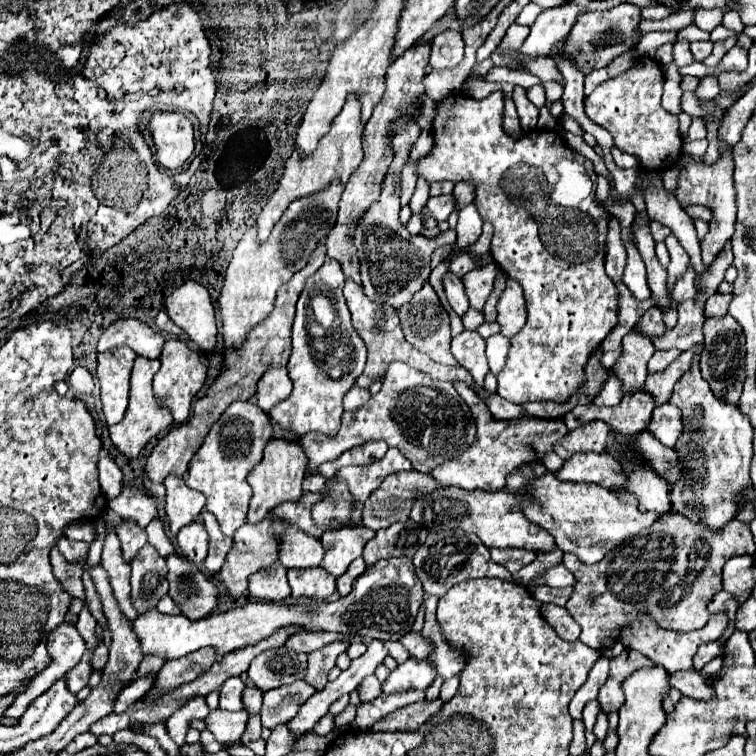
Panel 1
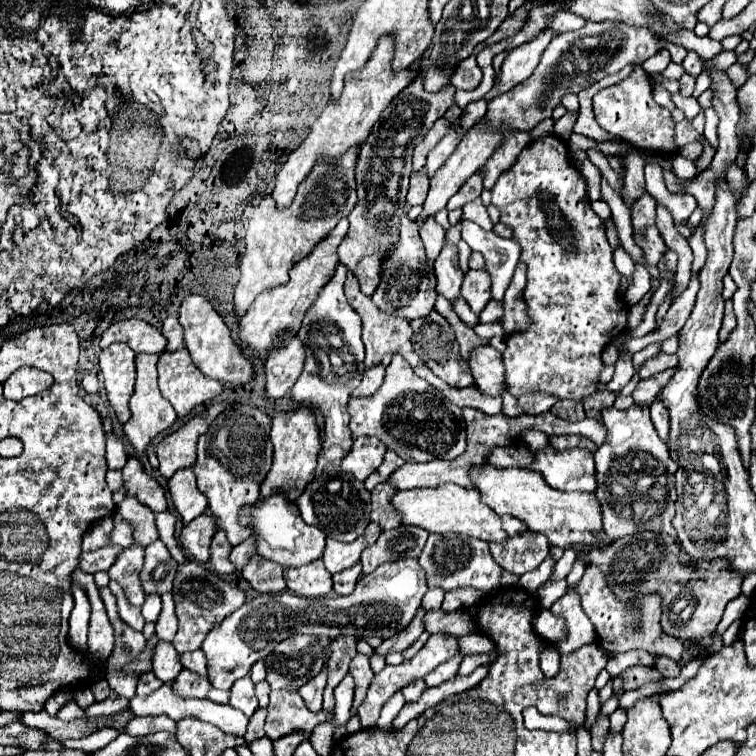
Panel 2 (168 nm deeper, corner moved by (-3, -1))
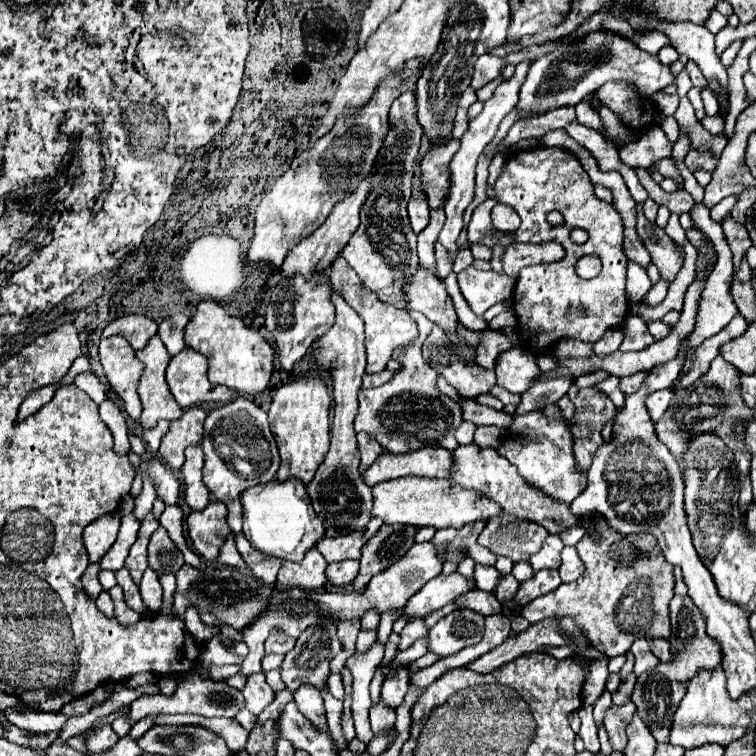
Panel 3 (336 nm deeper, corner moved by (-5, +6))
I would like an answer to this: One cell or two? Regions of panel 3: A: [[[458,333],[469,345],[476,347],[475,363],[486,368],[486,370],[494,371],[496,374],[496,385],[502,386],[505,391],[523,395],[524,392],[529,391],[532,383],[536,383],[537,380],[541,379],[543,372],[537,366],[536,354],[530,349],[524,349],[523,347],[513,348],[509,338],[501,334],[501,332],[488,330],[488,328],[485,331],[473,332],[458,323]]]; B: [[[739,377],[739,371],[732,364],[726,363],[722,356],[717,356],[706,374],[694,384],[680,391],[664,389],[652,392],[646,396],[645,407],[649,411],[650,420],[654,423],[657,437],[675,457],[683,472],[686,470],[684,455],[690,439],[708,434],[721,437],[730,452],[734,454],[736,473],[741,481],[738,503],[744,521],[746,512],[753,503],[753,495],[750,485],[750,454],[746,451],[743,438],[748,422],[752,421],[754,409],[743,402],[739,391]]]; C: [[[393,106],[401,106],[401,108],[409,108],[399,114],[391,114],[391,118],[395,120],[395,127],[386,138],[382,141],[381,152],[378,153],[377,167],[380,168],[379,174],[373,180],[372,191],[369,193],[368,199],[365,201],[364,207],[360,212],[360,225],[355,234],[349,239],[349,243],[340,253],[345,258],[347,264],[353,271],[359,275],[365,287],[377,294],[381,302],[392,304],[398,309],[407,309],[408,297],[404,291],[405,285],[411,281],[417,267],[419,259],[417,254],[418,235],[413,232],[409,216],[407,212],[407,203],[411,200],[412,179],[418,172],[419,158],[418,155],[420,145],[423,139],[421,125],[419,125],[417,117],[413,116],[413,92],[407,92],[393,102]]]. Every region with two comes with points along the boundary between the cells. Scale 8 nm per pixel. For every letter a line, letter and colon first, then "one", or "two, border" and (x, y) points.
A: two, border (512, 347), (503, 351), (496, 358), (494, 370)
B: two, border (674, 391), (668, 406), (656, 423)
C: one

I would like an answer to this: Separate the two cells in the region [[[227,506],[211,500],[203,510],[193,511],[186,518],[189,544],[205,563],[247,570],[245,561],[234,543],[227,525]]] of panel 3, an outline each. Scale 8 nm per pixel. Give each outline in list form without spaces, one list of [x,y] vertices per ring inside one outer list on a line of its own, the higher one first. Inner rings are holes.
[[[211,500],[203,510],[193,511],[186,518],[189,544],[205,563],[215,563],[221,547],[232,535],[227,525],[227,506]]]
[[[230,535],[229,539],[221,547],[220,554],[217,557],[215,564],[224,567],[232,567],[236,569],[247,570],[245,561],[239,554],[234,543],[234,535]]]

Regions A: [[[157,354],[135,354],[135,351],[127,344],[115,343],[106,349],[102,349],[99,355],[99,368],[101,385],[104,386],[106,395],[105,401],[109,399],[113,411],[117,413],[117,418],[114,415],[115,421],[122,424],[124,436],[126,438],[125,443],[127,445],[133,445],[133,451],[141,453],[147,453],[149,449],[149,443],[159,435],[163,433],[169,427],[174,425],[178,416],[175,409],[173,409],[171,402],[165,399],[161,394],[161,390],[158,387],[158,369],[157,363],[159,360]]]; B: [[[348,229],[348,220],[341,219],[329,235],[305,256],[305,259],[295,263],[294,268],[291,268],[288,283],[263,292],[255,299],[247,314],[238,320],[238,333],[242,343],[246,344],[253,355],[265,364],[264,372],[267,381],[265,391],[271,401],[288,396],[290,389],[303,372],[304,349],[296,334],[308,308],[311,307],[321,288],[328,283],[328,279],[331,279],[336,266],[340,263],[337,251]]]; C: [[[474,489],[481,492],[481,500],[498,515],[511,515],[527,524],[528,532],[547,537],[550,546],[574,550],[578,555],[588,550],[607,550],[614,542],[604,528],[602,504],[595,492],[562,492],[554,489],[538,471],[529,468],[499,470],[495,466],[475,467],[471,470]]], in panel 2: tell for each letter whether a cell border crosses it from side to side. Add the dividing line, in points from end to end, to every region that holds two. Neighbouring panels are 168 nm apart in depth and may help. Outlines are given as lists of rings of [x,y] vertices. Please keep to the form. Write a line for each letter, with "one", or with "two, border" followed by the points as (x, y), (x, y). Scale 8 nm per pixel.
A: two, border (136, 354), (134, 357), (135, 382), (133, 392), (128, 401), (130, 416), (122, 424)
B: two, border (295, 336), (282, 347), (273, 350), (265, 362)
C: one

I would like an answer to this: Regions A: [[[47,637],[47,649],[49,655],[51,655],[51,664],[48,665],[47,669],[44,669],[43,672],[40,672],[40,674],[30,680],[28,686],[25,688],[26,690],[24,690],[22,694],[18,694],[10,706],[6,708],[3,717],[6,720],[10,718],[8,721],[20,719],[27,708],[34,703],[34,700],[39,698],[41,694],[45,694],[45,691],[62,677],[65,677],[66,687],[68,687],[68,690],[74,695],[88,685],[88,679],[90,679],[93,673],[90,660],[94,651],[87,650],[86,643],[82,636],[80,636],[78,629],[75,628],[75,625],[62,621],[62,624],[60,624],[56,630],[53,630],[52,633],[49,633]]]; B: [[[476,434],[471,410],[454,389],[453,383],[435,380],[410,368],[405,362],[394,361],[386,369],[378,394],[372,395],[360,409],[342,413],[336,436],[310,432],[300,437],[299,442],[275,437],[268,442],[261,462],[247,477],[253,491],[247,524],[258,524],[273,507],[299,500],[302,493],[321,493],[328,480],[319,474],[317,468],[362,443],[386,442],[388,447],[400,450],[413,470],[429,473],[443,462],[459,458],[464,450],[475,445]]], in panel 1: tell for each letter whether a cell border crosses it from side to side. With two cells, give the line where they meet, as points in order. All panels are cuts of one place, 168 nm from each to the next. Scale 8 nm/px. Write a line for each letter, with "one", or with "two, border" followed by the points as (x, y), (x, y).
A: two, border (86, 649), (79, 661), (65, 676)
B: two, border (299, 442), (308, 461), (302, 481), (303, 492)

